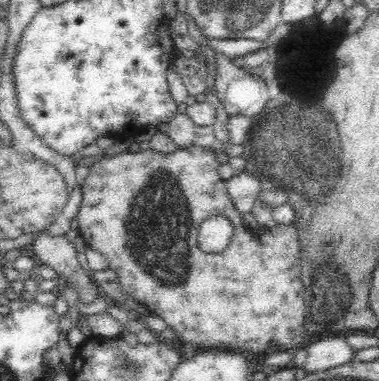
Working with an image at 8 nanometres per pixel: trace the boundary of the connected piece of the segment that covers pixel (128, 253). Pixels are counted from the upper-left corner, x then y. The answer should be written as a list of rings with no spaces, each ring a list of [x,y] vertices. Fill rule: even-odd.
[[[193,144],[191,147],[177,149],[172,153],[143,151],[143,154],[116,154],[111,158],[103,157],[90,166],[90,171],[82,184],[82,202],[76,214],[79,232],[83,235],[85,242],[91,248],[99,251],[108,262],[109,270],[117,275],[117,280],[122,289],[133,296],[134,300],[146,308],[146,313],[161,316],[169,328],[176,332],[176,337],[184,342],[195,342],[202,348],[209,349],[231,349],[231,351],[247,352],[247,354],[259,354],[262,352],[286,351],[297,346],[305,338],[305,296],[301,288],[299,278],[299,239],[298,230],[292,223],[277,223],[275,228],[257,229],[246,228],[242,214],[233,206],[227,193],[225,181],[219,177],[217,169],[220,163],[215,159],[213,149],[200,147]],[[216,214],[222,214],[228,218],[233,225],[233,236],[231,244],[219,252],[219,254],[205,254],[197,246],[197,232],[203,220],[211,218]]]

